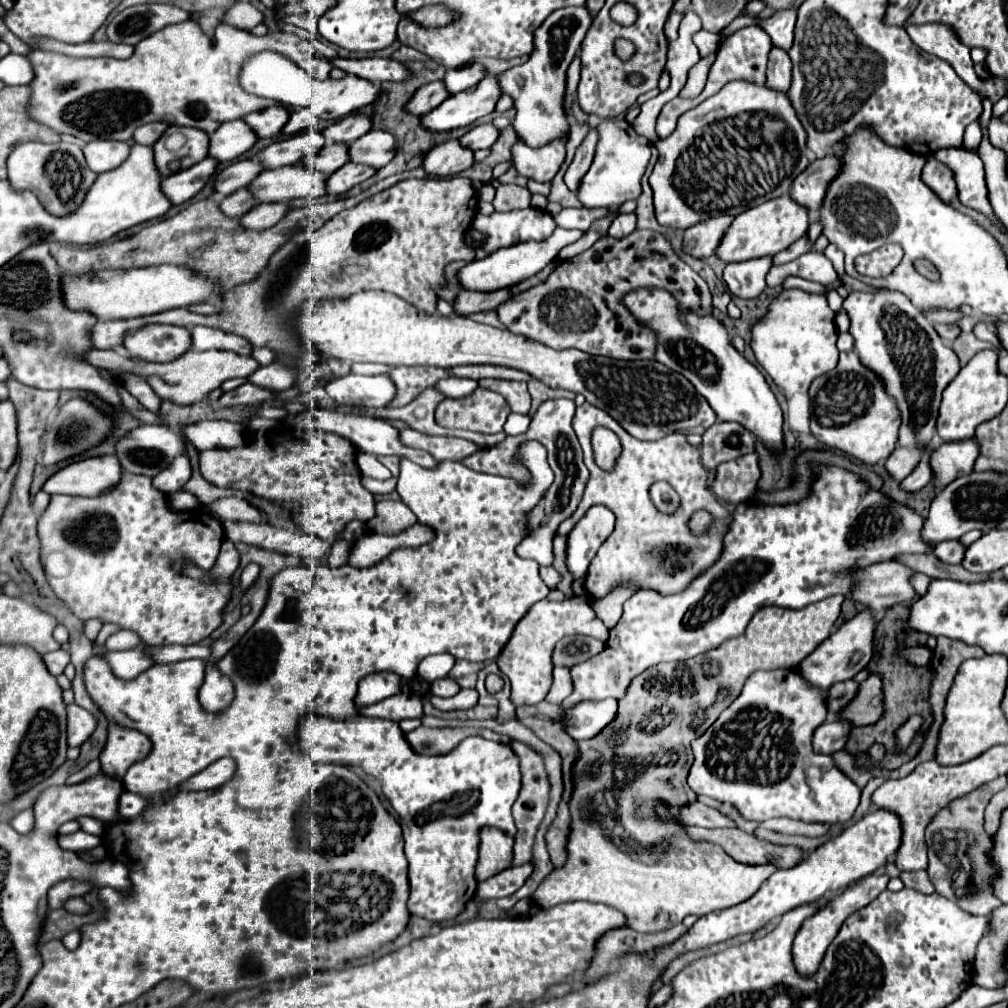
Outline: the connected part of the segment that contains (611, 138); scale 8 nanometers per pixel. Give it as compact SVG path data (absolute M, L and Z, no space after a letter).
M603 119L603 123L597 125L599 143L595 149L595 159L577 191L577 197L585 207L613 209L641 195L641 177L651 157L651 143L649 139L639 135L631 125L623 125L623 129L621 125L623 125L621 121L613 121L613 119Z

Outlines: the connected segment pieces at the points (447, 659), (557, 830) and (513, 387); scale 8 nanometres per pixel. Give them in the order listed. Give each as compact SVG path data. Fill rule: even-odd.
M433 655L433 657L427 657L419 665L419 677L429 681L429 683L433 683L435 679L447 677L449 671L453 669L453 665L455 665L455 659L451 655Z
M571 785L571 791L565 799L565 805L559 805L557 819L555 819L555 823L551 825L551 829L547 833L549 855L551 855L551 863L555 867L561 867L567 859L567 841L569 841L569 833L571 833L571 811L569 811L571 795L573 795L573 785Z
M481 379L479 385L485 387L485 389L495 391L499 395L503 395L505 401L509 403L511 411L515 411L515 413L529 413L531 397L529 397L529 391L527 391L527 383L503 381L503 379Z

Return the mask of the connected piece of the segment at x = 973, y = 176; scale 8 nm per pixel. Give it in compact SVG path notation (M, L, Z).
M941 149L935 153L935 159L955 173L957 197L961 205L983 213L995 227L999 227L999 231L1006 232L1005 227L1001 227L997 215L993 215L993 207L987 199L985 169L979 155L965 149Z

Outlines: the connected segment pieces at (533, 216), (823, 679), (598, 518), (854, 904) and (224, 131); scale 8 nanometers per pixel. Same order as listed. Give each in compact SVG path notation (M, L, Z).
M527 207L505 213L495 211L493 215L477 213L471 227L485 237L481 249L489 255L497 249L511 247L513 243L519 241L529 241L529 239L543 241L555 231L557 223L549 211Z
M869 611L857 613L851 621L843 623L833 635L829 635L811 655L807 655L799 663L799 675L811 683L811 687L817 687L819 691L827 691L833 683L849 681L853 679L871 659L873 655L873 629L875 629L875 617L869 615Z
M593 505L567 535L565 563L575 581L585 577L593 555L611 535L614 526L615 515L603 505Z
M869 875L869 877L865 877L859 885L849 887L843 895L831 899L831 901L829 901L825 907L821 907L813 917L805 919L803 925L801 925L801 929L797 931L792 947L793 964L803 977L811 977L811 975L817 971L817 967L819 967L823 955L825 955L825 949L829 947L829 943L831 943L833 937L837 935L841 923L843 923L851 913L855 913L857 909L869 905L879 893L883 893L883 891L887 889L887 883L889 883L889 875Z
M241 119L221 123L221 127L209 139L209 157L219 163L237 159L257 141L253 131L249 131L249 125L245 125Z

